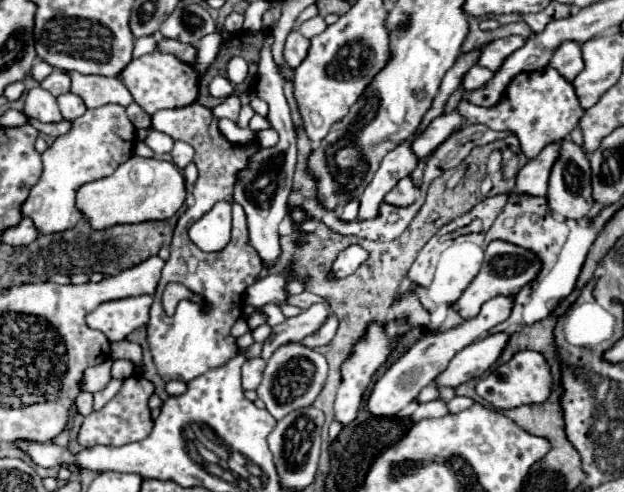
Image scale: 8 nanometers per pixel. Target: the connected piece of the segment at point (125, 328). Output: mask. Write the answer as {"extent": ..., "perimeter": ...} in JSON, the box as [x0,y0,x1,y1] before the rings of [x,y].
{"extent":[87,296,151,342],"perimeter":[[[137,296],[103,302],[87,314],[87,326],[101,330],[109,342],[125,340],[129,332],[147,324],[151,300],[151,296]]]}

